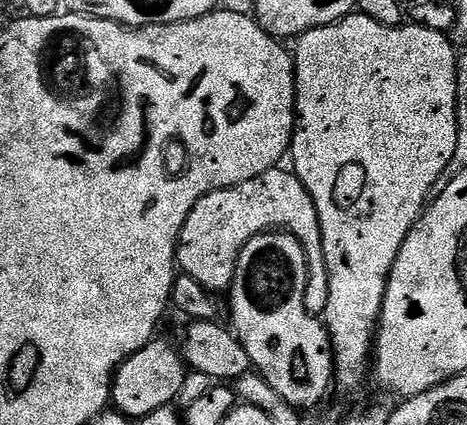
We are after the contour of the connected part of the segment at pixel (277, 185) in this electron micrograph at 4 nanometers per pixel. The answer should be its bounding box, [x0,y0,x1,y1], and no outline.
[176,170,328,316]

